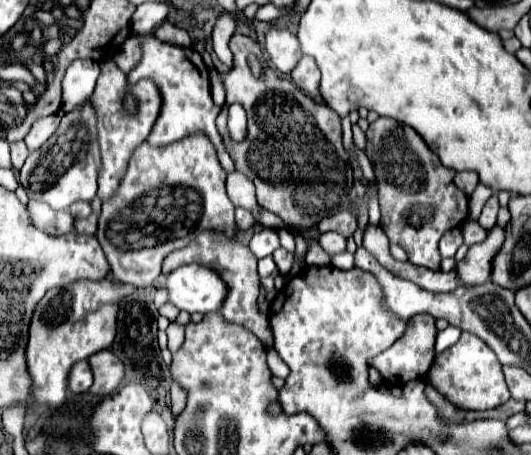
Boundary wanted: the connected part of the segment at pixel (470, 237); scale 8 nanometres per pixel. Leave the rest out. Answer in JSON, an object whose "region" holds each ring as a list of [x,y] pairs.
{"region":[[[466,221],[462,225],[462,237],[464,237],[464,245],[474,245],[474,243],[482,243],[486,239],[486,231],[480,227],[478,221]]]}

